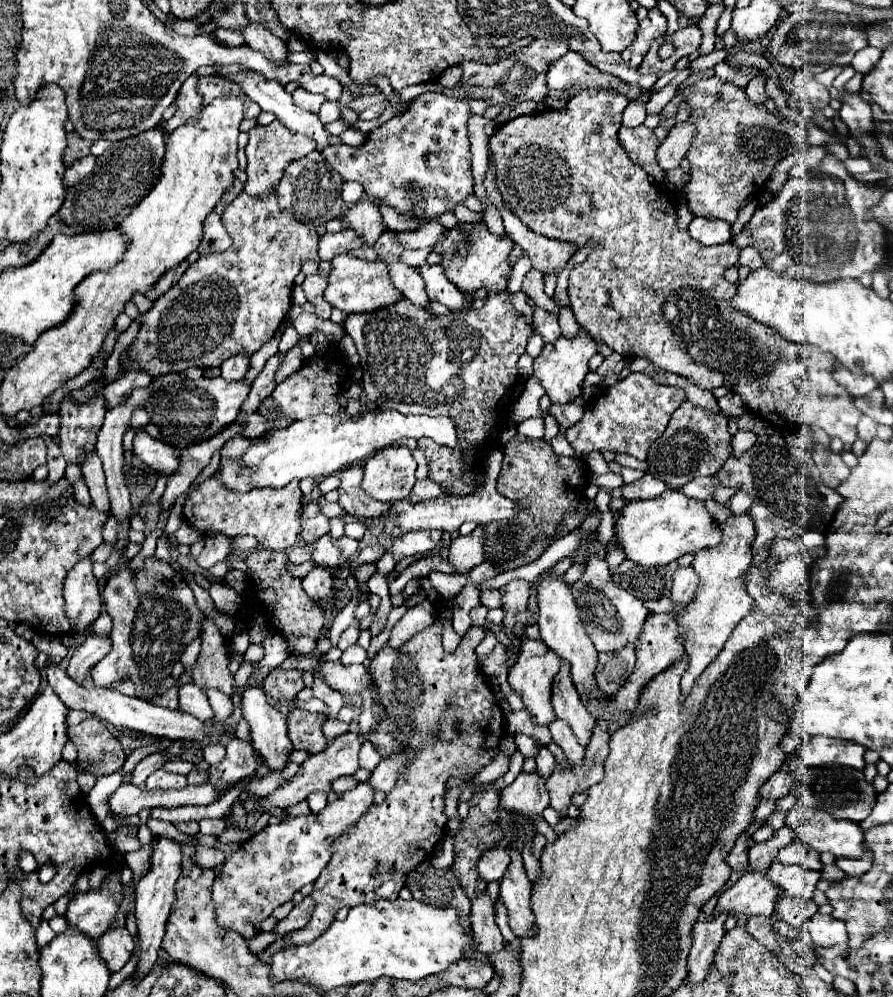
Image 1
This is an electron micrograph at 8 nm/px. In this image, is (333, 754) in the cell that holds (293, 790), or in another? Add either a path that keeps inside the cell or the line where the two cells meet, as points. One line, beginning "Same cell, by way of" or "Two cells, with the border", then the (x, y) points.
Same cell, by way of (310, 771)

